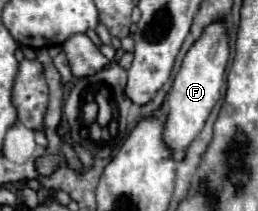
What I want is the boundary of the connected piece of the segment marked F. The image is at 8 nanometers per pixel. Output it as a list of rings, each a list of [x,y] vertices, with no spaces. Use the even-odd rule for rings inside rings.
[[[214,23],[202,33],[202,37],[192,45],[192,49],[186,53],[182,61],[182,67],[166,99],[168,109],[166,109],[166,119],[164,119],[164,145],[168,145],[168,151],[172,153],[172,159],[176,163],[184,159],[188,145],[198,137],[212,107],[220,99],[228,53],[230,51],[228,51],[226,29],[222,23]]]

